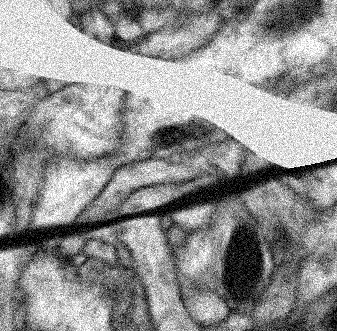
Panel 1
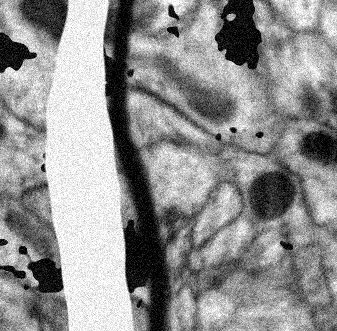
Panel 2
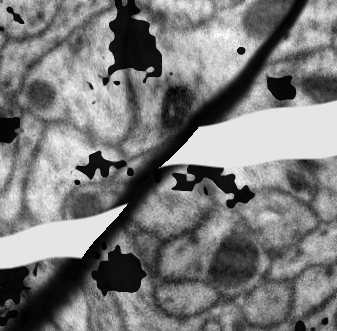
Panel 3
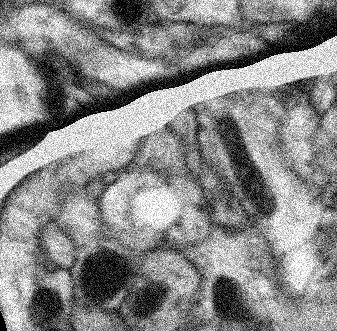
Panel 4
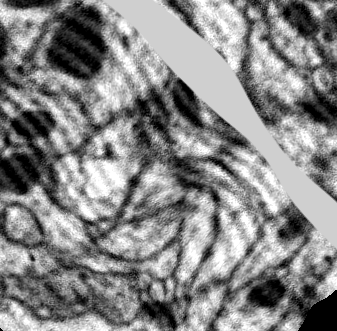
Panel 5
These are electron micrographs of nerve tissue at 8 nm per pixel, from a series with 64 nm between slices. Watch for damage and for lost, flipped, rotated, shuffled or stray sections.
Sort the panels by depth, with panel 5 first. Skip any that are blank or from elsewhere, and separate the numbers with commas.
5, 4, 1, 3, 2

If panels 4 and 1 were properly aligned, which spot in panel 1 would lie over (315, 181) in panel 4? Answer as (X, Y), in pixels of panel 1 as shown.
(215, 30)

